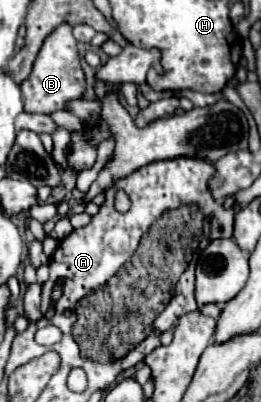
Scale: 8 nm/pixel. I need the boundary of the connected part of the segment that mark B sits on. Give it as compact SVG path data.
M62 23L56 27L42 43L38 57L32 65L32 73L20 83L24 111L28 113L54 113L58 109L66 109L70 101L80 99L86 91L86 77L80 67L76 39L72 35L72 25Z

